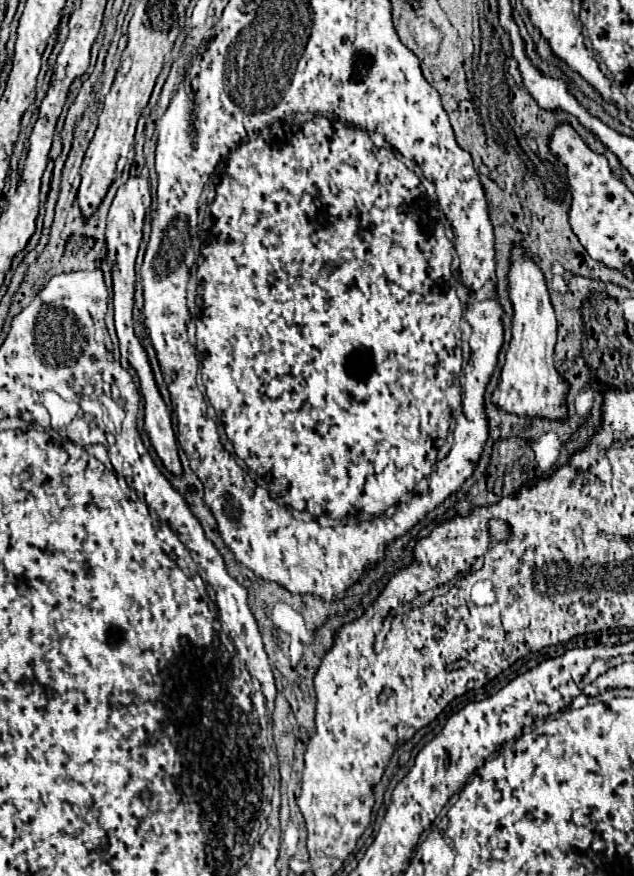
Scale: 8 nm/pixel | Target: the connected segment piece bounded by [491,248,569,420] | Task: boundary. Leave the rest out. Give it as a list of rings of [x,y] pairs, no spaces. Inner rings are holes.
[[[521,248],[511,252],[511,270],[509,270],[509,298],[513,302],[513,338],[507,350],[507,358],[501,370],[501,380],[493,392],[491,402],[505,412],[529,416],[529,418],[547,418],[547,420],[565,420],[567,418],[567,392],[569,384],[555,370],[553,364],[553,346],[557,340],[557,320],[549,300],[547,284],[533,260],[525,256]]]

